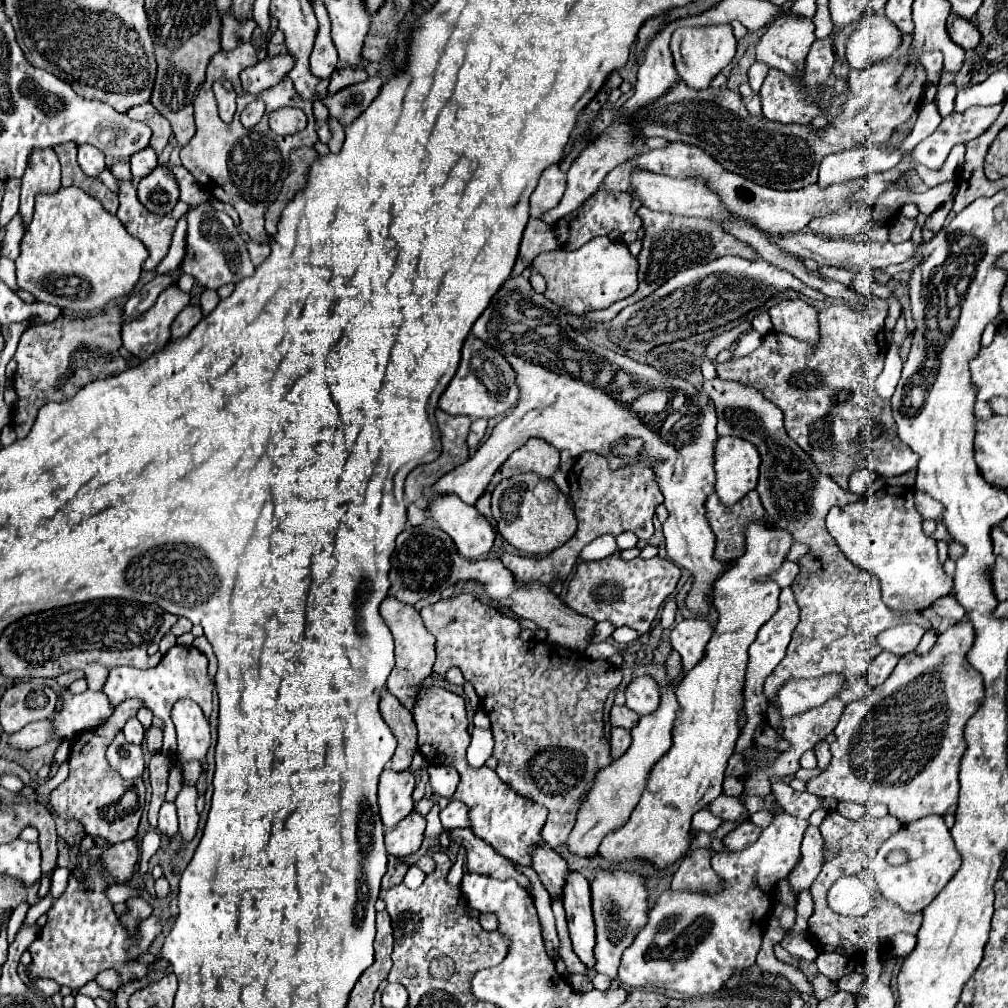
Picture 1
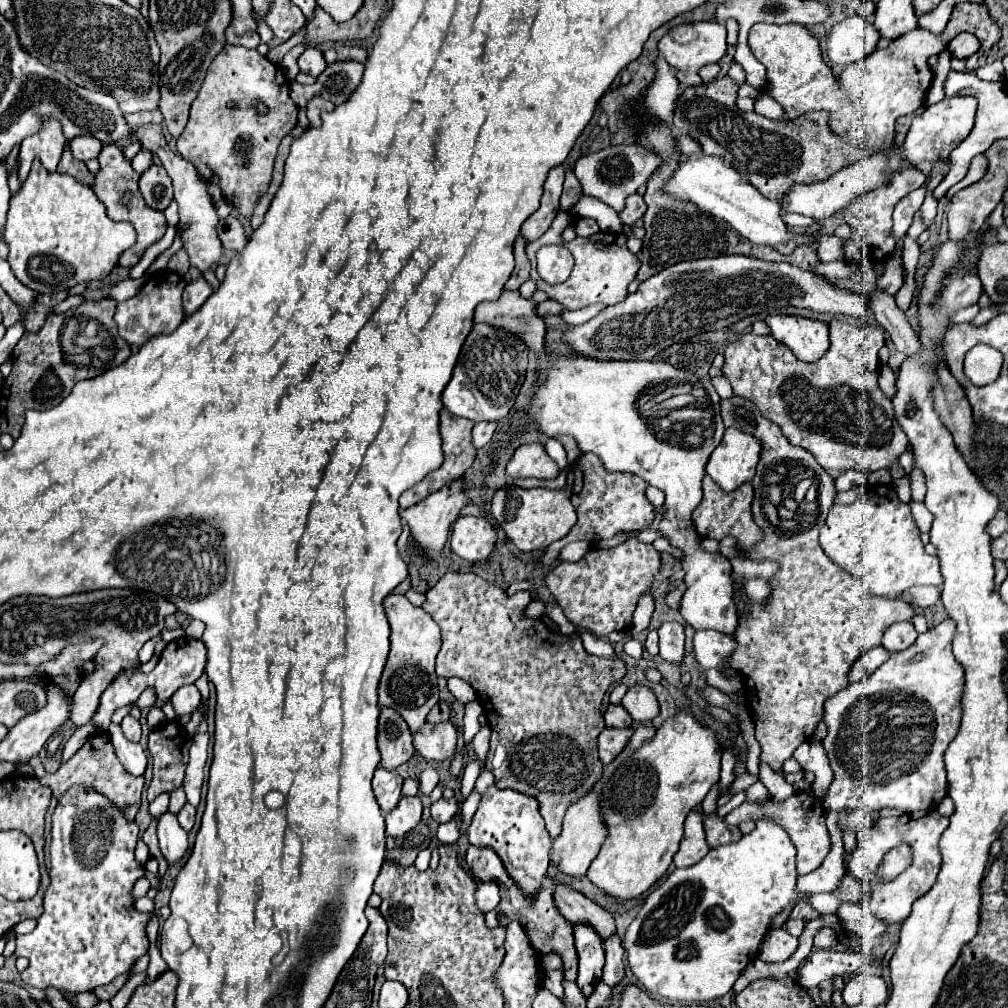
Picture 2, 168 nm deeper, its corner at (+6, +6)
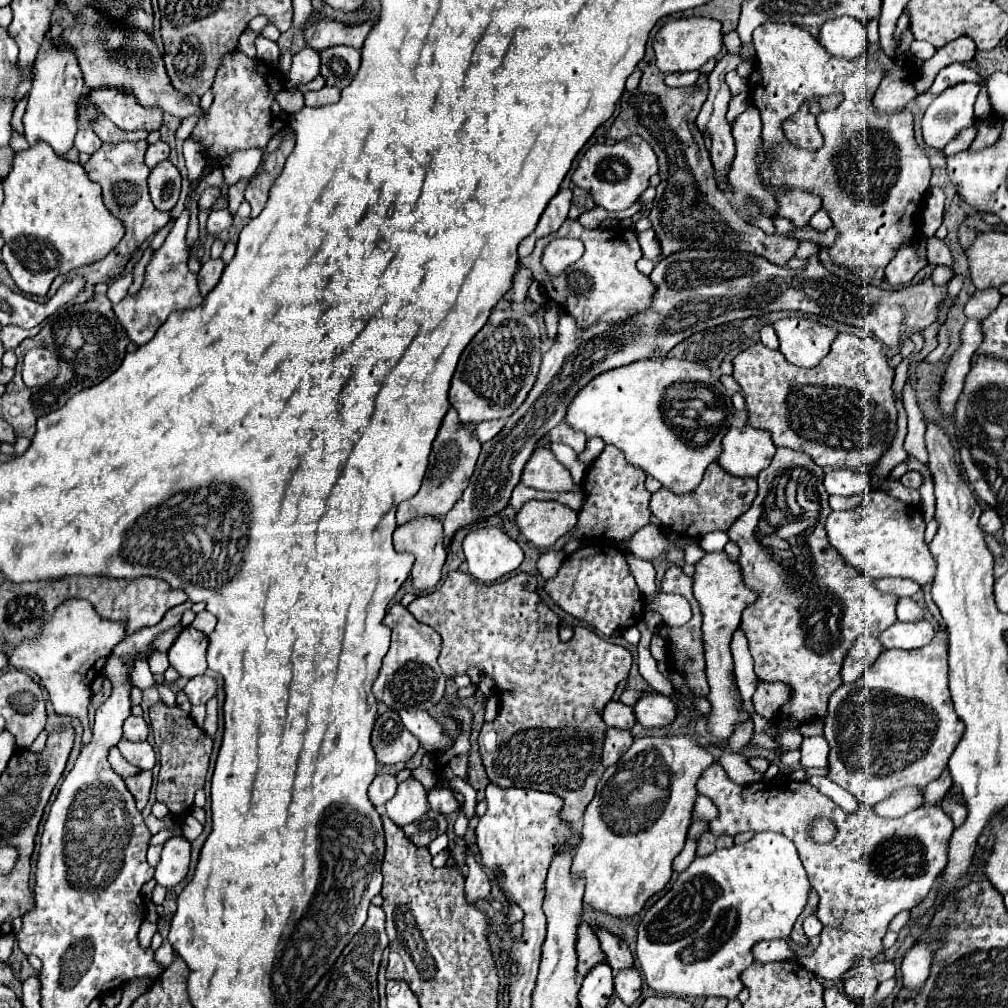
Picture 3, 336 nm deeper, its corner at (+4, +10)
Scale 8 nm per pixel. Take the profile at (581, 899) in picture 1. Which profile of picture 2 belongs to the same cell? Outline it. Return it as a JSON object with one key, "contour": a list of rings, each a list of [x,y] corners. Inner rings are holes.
{"contour":[[[587,923],[573,925],[573,937],[575,937],[577,957],[579,957],[577,985],[581,987],[583,995],[589,997],[589,993],[593,991],[597,981],[601,979],[601,967],[605,961],[601,937]]]}

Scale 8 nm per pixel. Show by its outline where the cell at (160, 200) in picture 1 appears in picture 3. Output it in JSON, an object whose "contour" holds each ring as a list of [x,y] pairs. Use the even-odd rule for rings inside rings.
{"contour":[[[171,161],[159,163],[149,175],[149,193],[159,211],[171,211],[181,193],[181,175]]]}

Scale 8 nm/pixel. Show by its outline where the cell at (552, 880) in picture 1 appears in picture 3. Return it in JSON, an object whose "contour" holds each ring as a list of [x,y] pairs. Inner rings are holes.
{"contour":[[[599,929],[599,931],[597,931],[597,937],[599,937],[601,947],[603,947],[605,955],[607,955],[607,963],[611,965],[613,971],[623,971],[623,969],[635,967],[633,955],[631,955],[629,947],[625,945],[625,941],[621,941],[619,937],[611,935],[611,933],[605,931],[605,929]]]}

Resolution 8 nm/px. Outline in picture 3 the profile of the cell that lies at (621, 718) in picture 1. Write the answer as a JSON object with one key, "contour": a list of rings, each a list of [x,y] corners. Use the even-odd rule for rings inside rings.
{"contour":[[[609,701],[603,711],[603,721],[607,727],[617,727],[617,729],[629,731],[635,725],[635,715],[633,715],[633,709],[623,705],[621,701]]]}

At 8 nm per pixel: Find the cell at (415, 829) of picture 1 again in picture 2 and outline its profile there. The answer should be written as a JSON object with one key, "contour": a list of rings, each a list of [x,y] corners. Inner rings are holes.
{"contour":[[[401,797],[399,805],[385,815],[387,835],[397,839],[403,837],[407,831],[415,829],[421,821],[421,799],[419,797]]]}

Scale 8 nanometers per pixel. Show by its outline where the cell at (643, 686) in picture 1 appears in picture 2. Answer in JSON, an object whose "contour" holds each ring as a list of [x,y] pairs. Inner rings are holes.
{"contour":[[[641,683],[629,687],[621,705],[639,723],[647,723],[659,715],[659,703],[655,699],[655,693],[647,685],[641,685]]]}

